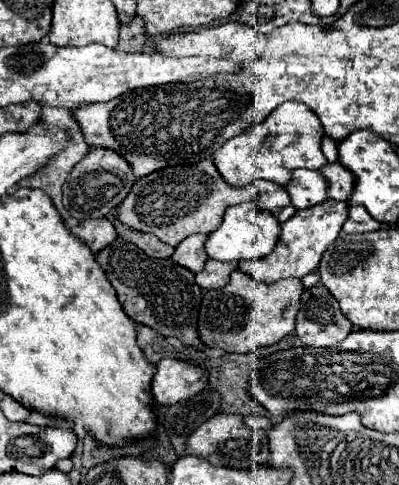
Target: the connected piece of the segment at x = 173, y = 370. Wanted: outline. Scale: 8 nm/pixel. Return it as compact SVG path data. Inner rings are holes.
M162 359L156 365L156 375L152 377L152 395L156 403L172 405L172 403L190 399L204 389L204 385L208 383L208 373L204 373L200 381L188 383L182 375L188 367L190 363L184 363L178 359Z

